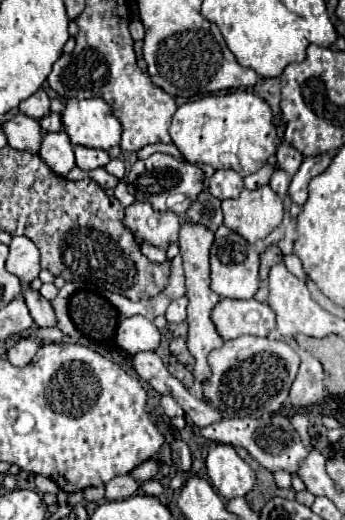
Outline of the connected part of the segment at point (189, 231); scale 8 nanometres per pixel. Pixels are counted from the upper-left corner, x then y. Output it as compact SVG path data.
M184 221L182 227L180 227L180 255L184 259L184 273L186 273L186 297L190 299L188 303L188 337L186 337L186 343L188 343L188 349L192 353L192 357L196 359L196 365L194 365L194 377L196 381L204 383L210 379L210 365L208 365L208 353L212 349L218 349L222 347L224 339L220 337L220 333L216 331L216 325L210 317L214 305L220 301L220 295L216 295L212 289L210 289L210 263L208 263L208 253L210 253L210 247L212 247L212 241L214 241L214 233L204 227L202 223L192 223L192 221Z

